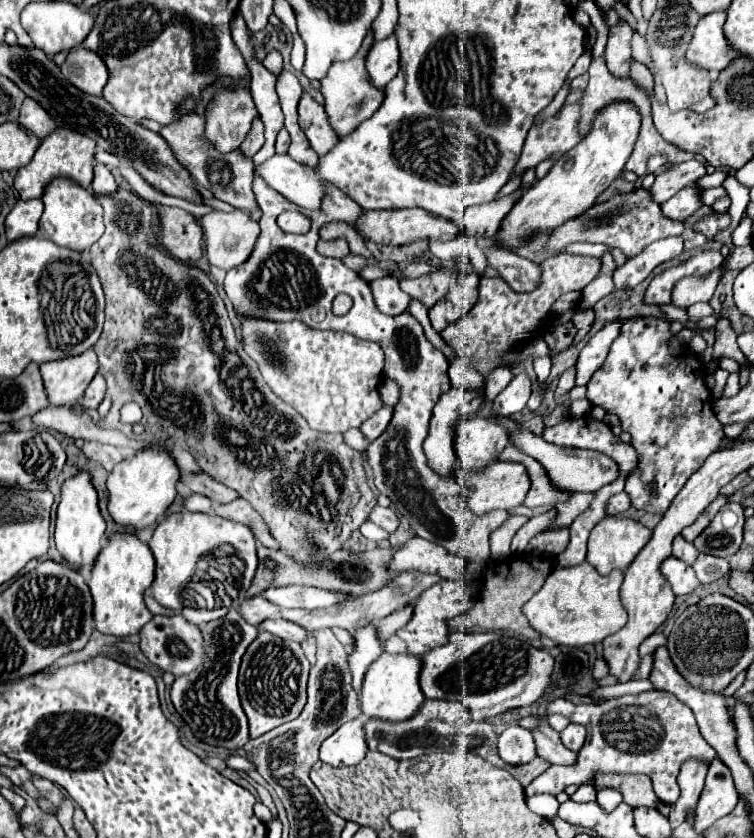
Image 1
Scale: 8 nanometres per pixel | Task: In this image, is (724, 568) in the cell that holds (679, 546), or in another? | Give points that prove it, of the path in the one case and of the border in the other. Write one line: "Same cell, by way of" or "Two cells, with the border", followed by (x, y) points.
Two cells, with the border (693, 567), (693, 564), (697, 561), (697, 558), (699, 557), (700, 553)

